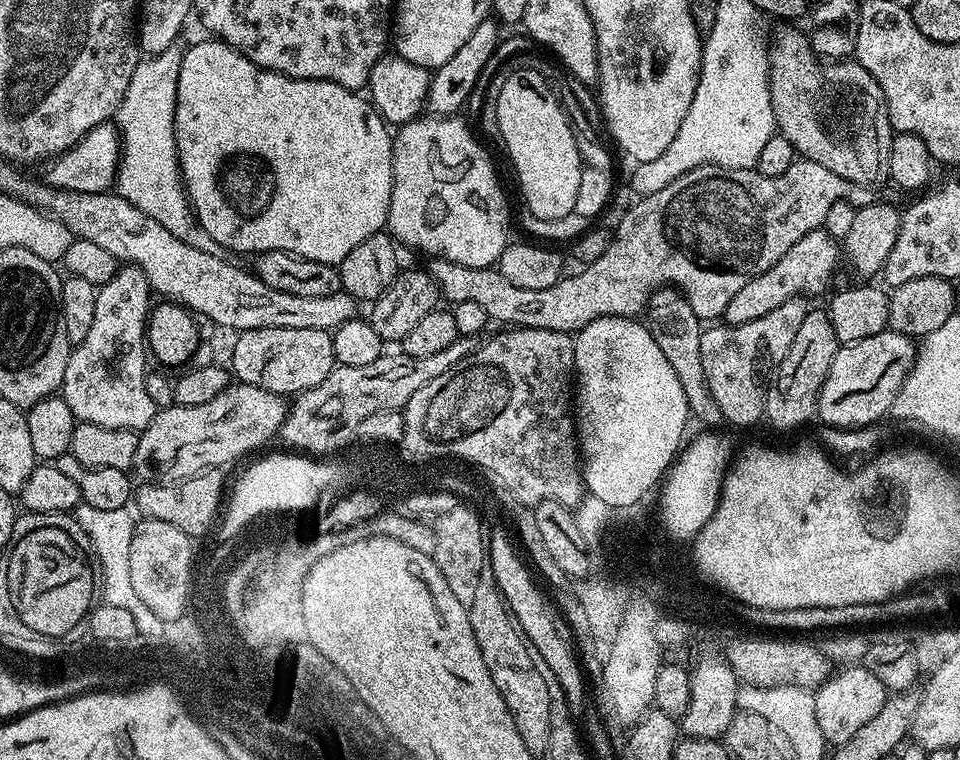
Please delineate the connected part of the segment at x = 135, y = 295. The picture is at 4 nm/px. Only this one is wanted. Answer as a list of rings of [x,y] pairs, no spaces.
[[[135,266],[117,267],[114,278],[110,278],[110,282],[99,285],[94,302],[94,322],[83,342],[69,351],[66,362],[62,395],[66,406],[70,406],[77,421],[107,428],[142,430],[156,417],[158,409],[146,392],[148,372],[144,368],[146,329],[150,311],[148,299],[153,299],[153,296],[152,289],[148,287],[146,274],[142,274],[142,270]]]

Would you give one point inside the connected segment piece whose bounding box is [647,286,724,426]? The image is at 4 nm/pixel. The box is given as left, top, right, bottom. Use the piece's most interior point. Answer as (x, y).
(675, 327)

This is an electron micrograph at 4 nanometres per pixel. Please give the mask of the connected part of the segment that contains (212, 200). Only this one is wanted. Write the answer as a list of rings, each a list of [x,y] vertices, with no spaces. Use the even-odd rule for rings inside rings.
[[[207,39],[184,48],[182,68],[178,70],[174,110],[174,138],[176,157],[180,160],[180,179],[184,181],[184,191],[188,194],[192,211],[196,213],[196,221],[202,230],[206,230],[206,234],[210,234],[210,238],[214,238],[214,242],[218,242],[229,253],[289,252],[291,256],[339,266],[346,254],[358,246],[358,242],[366,242],[366,238],[374,233],[385,231],[388,223],[392,201],[393,137],[389,125],[380,117],[379,112],[370,110],[369,101],[365,97],[363,100],[353,89],[343,88],[329,80],[299,80],[283,76],[281,72],[270,72],[250,62],[238,49],[231,48],[223,40]]]

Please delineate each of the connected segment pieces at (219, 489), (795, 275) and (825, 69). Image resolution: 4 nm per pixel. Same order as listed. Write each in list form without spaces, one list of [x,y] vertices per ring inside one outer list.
[[[206,468],[197,476],[191,476],[189,480],[183,482],[174,484],[144,482],[135,489],[134,504],[140,507],[141,517],[158,522],[170,522],[170,526],[178,526],[182,534],[193,538],[199,538],[199,536],[204,538],[213,531],[218,513],[222,508],[222,501],[226,496],[224,474],[219,468]]]
[[[815,228],[806,238],[798,238],[786,254],[770,270],[758,274],[758,278],[750,278],[734,298],[730,298],[730,306],[726,306],[723,319],[729,324],[741,324],[742,322],[754,322],[754,318],[762,318],[762,314],[770,314],[770,310],[782,306],[795,296],[813,298],[820,296],[832,284],[836,276],[836,267],[842,262],[841,245],[823,228]]]
[[[784,32],[770,48],[768,81],[779,135],[785,136],[803,159],[818,162],[826,166],[826,170],[834,170],[838,178],[846,178],[867,188],[888,180],[890,146],[894,133],[888,117],[886,98],[878,82],[874,82],[874,78],[870,78],[867,70],[857,64],[855,59],[818,62],[805,33]]]

